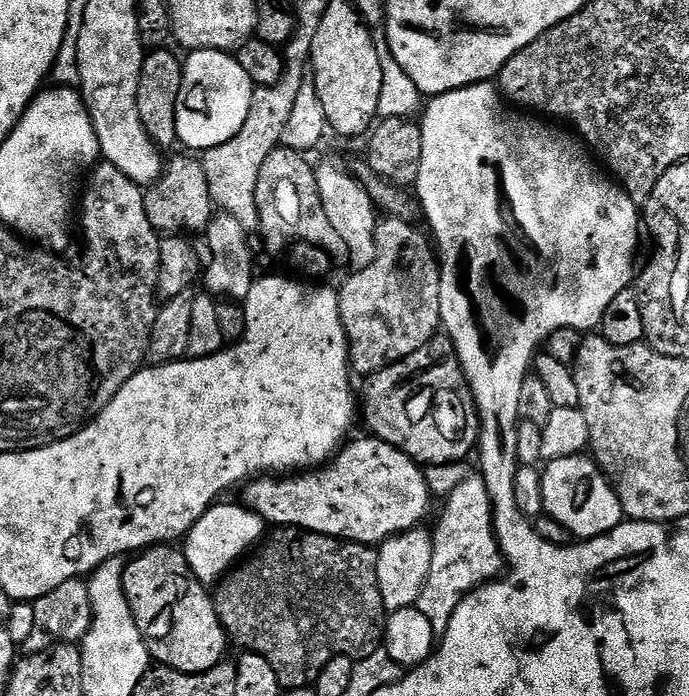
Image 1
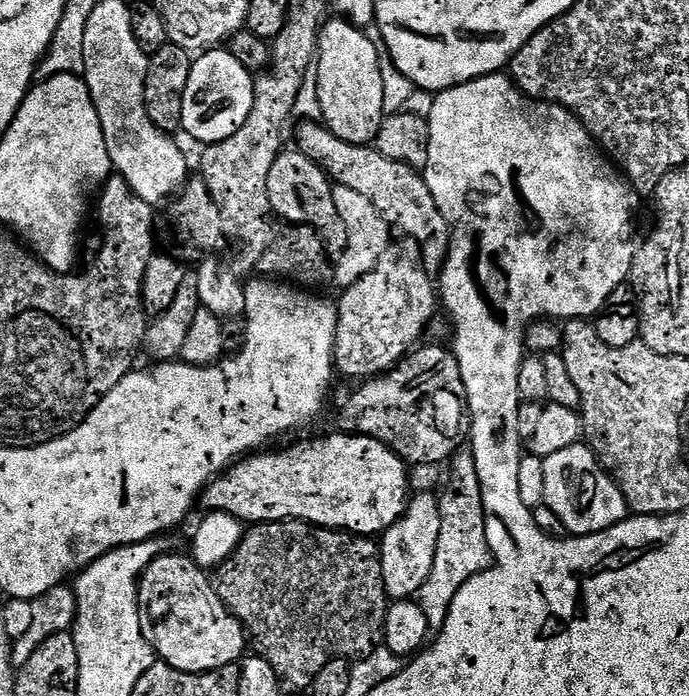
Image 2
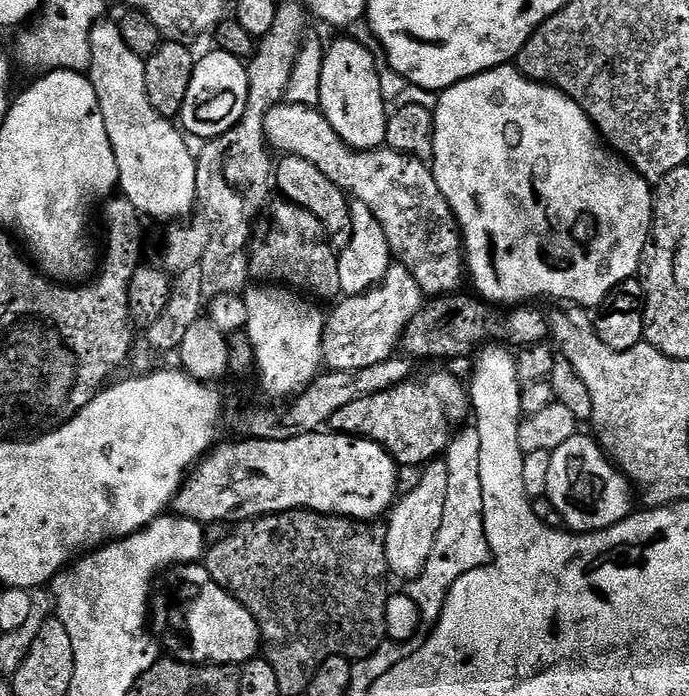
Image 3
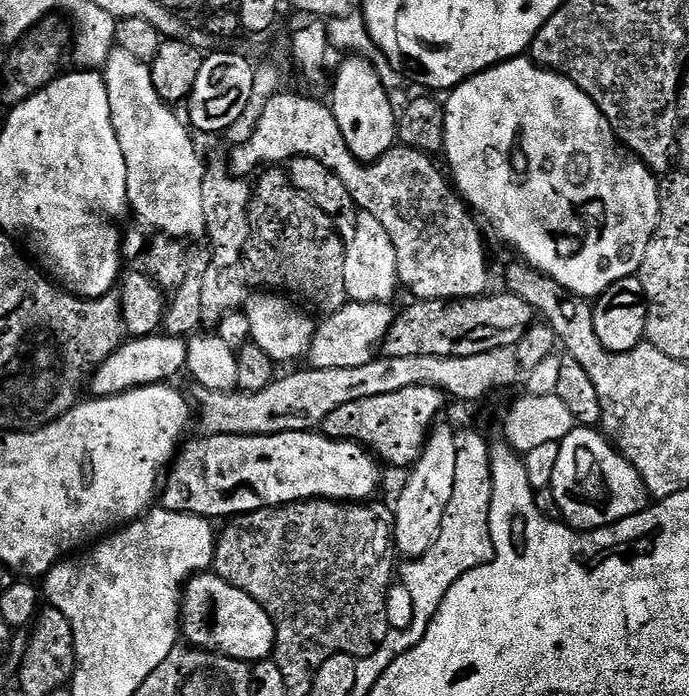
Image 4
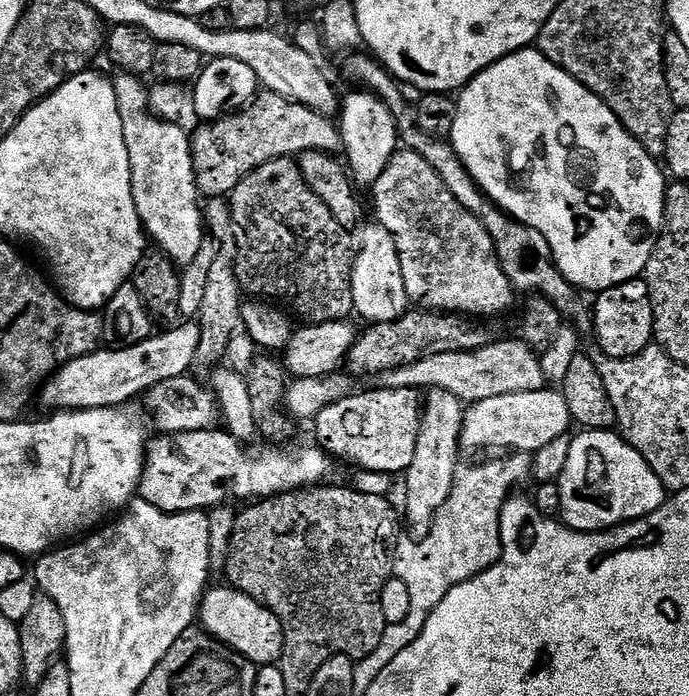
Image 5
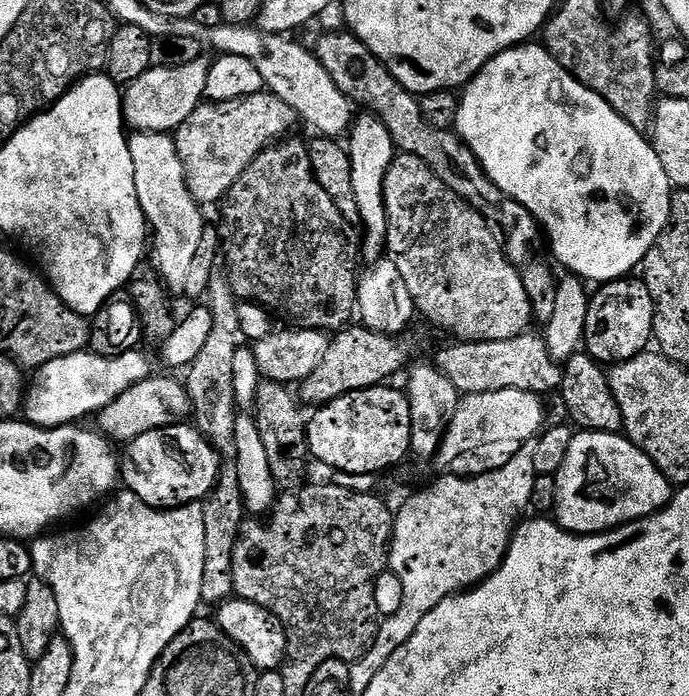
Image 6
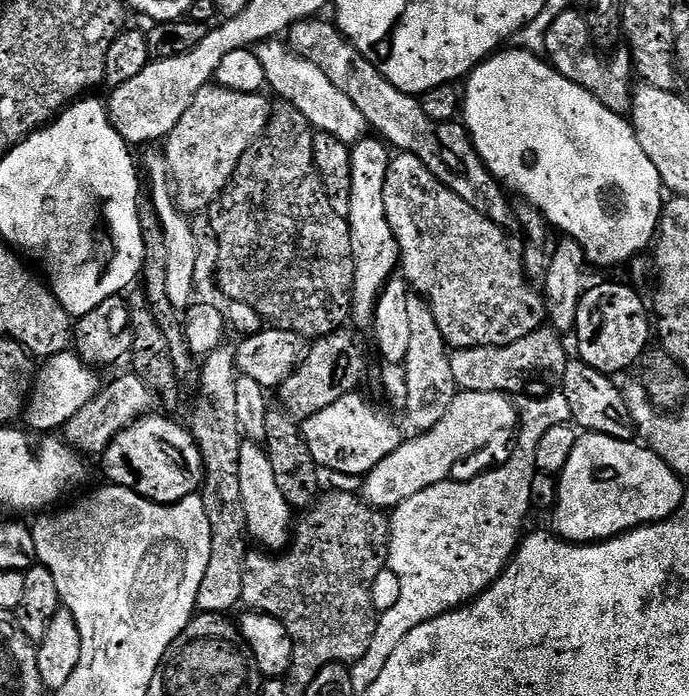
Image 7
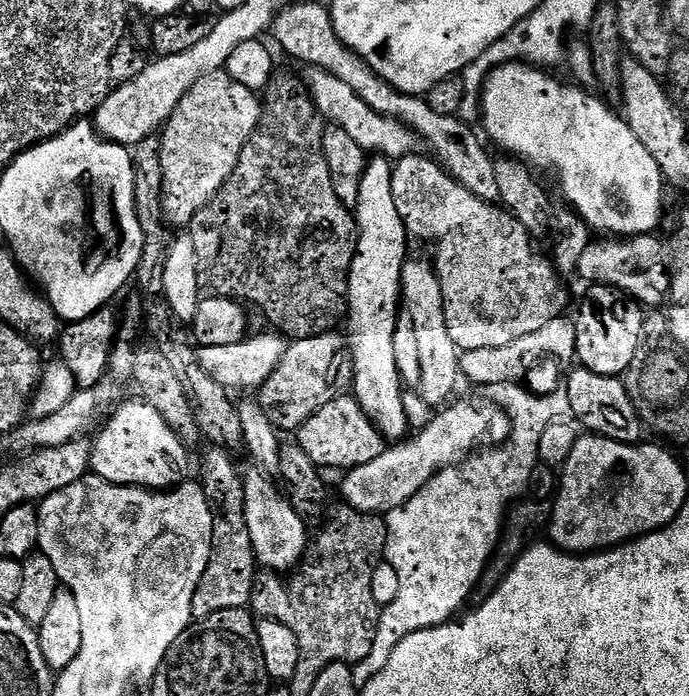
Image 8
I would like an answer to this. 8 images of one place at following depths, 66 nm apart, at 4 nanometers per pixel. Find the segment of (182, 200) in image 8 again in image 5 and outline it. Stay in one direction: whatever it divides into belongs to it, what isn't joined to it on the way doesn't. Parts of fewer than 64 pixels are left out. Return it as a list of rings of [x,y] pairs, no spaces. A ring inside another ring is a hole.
[[[261,91],[256,99],[247,108],[229,114],[219,120],[205,123],[195,133],[191,133],[192,165],[196,175],[197,189],[208,198],[227,197],[258,166],[262,166],[271,160],[277,160],[283,156],[298,158],[303,152],[327,152],[336,154],[341,151],[340,129],[327,116],[320,116],[314,109],[308,109],[298,102],[288,101],[274,92]]]

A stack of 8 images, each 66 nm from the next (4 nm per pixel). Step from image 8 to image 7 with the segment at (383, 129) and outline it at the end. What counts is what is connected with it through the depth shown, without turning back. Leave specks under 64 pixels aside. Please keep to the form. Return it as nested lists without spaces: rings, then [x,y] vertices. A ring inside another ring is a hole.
[[[273,38],[255,47],[256,57],[262,62],[265,83],[285,103],[295,106],[315,131],[333,134],[349,146],[367,137],[370,127],[358,106],[326,77],[318,66],[302,58],[282,40]]]

